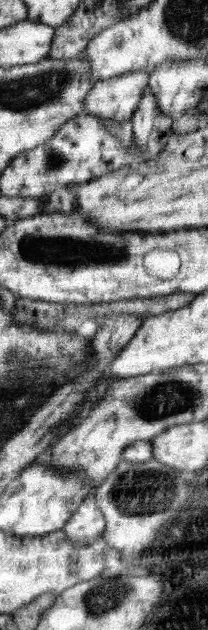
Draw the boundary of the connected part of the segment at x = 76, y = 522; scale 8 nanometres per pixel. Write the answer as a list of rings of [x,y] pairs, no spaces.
[[[92,495],[87,496],[61,531],[67,534],[67,538],[71,542],[81,544],[81,546],[89,546],[89,544],[93,544],[95,538],[102,536],[105,530],[105,516],[99,511]]]

